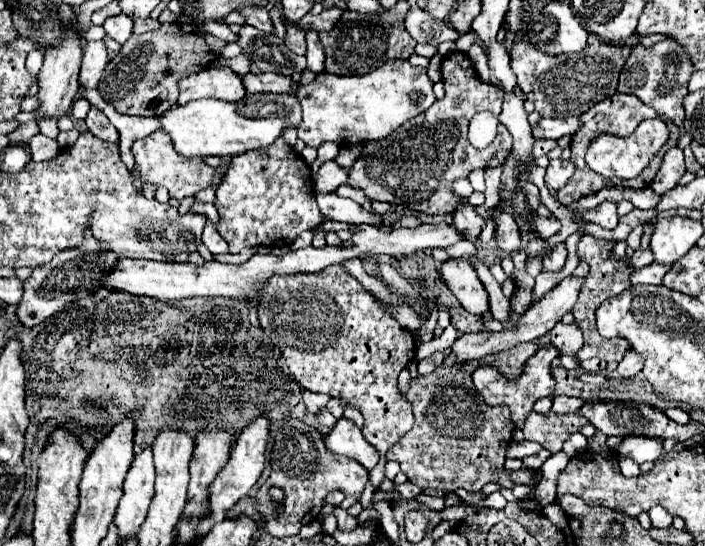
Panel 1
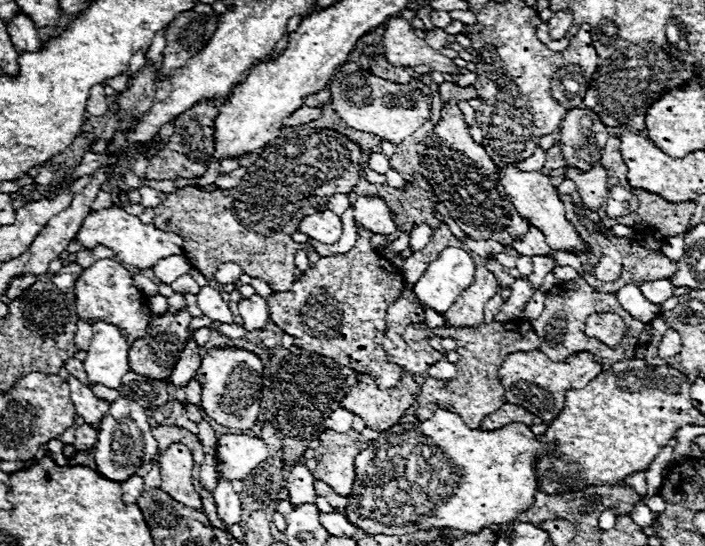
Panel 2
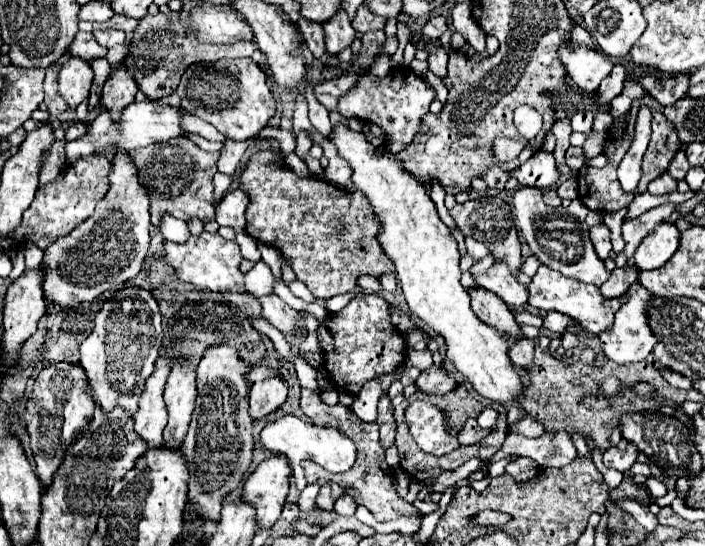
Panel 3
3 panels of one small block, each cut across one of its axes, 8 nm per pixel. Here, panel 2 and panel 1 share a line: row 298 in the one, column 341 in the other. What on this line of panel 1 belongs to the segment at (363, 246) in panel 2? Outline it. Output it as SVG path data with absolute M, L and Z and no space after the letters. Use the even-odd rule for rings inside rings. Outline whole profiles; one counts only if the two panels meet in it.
M330 266L320 274L288 274L288 276L272 276L260 292L258 304L258 320L264 334L274 344L302 344L306 354L292 354L288 352L288 368L294 374L296 382L302 390L310 392L324 392L334 398L344 398L346 402L360 408L364 416L364 438L376 446L380 452L380 462L370 472L370 482L378 490L380 482L384 482L384 464L386 464L386 450L402 438L410 426L414 424L412 406L400 396L398 392L398 374L408 366L414 358L414 338L408 330L404 330L388 312L382 310L380 302L368 294L362 284L348 274L342 266Z

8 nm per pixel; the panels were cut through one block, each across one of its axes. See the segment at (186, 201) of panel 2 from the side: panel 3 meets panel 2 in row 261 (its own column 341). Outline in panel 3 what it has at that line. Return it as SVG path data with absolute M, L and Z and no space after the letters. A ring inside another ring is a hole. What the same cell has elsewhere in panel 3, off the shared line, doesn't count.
M268 150L254 154L240 176L240 188L250 198L250 204L246 208L246 232L278 248L282 256L290 262L290 268L294 270L296 278L302 280L316 298L332 298L336 294L354 290L362 274L380 278L384 274L396 272L394 262L388 258L388 254L376 240L378 222L370 218L370 204L366 202L366 196L362 192L348 192L316 176L300 178L294 174L294 170L278 166L270 162L270 158L274 156Z

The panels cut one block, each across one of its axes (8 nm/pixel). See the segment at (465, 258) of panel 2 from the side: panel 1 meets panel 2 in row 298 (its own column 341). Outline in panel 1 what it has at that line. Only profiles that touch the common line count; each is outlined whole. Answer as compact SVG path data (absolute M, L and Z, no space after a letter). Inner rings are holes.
M340 418L336 428L326 436L326 448L332 450L336 456L346 456L360 462L368 472L378 464L378 450L366 442L362 432L348 420Z

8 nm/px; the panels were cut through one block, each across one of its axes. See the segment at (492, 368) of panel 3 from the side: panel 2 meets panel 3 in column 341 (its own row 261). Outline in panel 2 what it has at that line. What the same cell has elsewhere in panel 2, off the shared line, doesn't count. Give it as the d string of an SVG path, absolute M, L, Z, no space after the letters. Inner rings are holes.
M116 206L112 208L104 208L104 210L96 210L90 212L78 234L76 234L76 242L82 244L84 248L92 250L98 244L110 248L122 262L126 264L134 264L138 268L150 268L154 266L160 258L166 258L170 254L182 254L182 238L178 238L178 234L174 232L162 232L158 230L154 224L142 224L138 220L138 216L132 216Z

